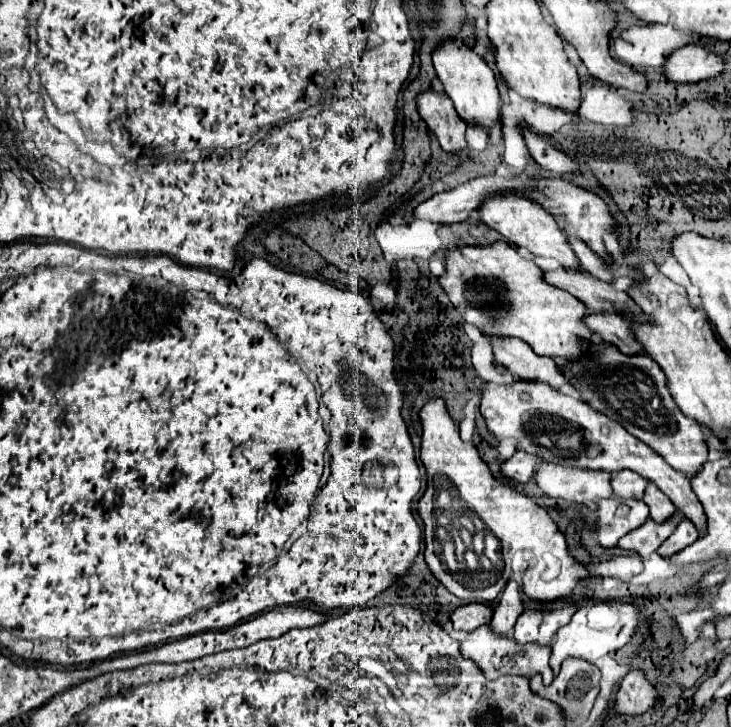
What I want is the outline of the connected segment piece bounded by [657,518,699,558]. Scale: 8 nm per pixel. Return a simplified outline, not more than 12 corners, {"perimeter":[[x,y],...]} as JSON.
{"perimeter":[[689,518],[675,532],[659,546],[657,554],[667,558],[699,538]]}

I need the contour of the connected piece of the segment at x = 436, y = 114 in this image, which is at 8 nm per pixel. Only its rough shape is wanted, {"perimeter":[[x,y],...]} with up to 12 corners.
{"perimeter":[[417,94],[417,110],[443,150],[459,152],[465,120],[447,94]]}

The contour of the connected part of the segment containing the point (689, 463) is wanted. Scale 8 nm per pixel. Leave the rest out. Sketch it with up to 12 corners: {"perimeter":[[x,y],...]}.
{"perimeter":[[591,342],[561,372],[675,470],[707,462],[701,424],[649,356]]}

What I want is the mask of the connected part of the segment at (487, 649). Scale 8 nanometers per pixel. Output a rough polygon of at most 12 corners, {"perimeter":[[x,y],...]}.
{"perimeter":[[483,624],[461,642],[489,680],[553,680],[551,646],[519,644]]}

